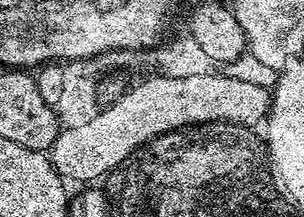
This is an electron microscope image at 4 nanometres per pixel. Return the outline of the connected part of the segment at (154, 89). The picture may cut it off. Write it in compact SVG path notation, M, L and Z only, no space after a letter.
M215 71L195 76L166 77L149 75L140 84L121 93L112 103L99 109L94 118L76 127L61 129L50 149L52 164L63 179L80 180L82 184L96 182L117 168L129 154L134 153L147 141L168 133L172 129L184 128L190 124L211 124L227 122L230 124L254 125L257 117L270 103L270 92L266 87L252 80L239 80L236 76L218 76Z

